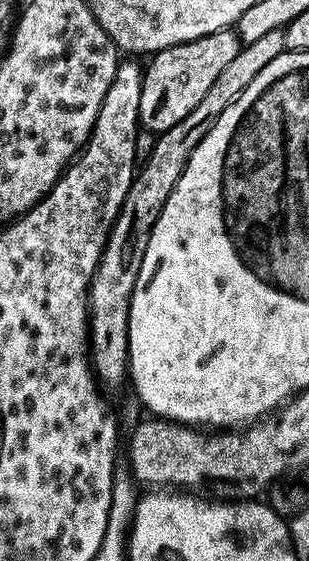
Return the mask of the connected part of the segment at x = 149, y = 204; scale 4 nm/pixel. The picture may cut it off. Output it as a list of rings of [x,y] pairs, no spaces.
[[[273,31],[266,34],[265,37],[260,37],[257,41],[243,45],[236,53],[235,59],[220,72],[220,77],[216,77],[216,82],[208,88],[208,93],[204,93],[203,99],[200,100],[200,105],[196,105],[196,109],[192,109],[192,113],[188,113],[188,117],[184,117],[184,121],[179,121],[177,125],[172,125],[172,129],[161,132],[155,138],[158,140],[155,141],[154,148],[151,149],[150,156],[146,159],[146,164],[144,164],[144,159],[141,166],[137,168],[132,185],[124,197],[124,205],[120,209],[116,221],[110,227],[110,236],[106,239],[102,256],[96,265],[96,273],[90,282],[90,292],[86,298],[88,354],[97,382],[107,392],[109,392],[108,390],[118,391],[122,386],[124,388],[127,386],[128,309],[130,308],[132,289],[136,285],[136,277],[140,273],[140,261],[144,257],[144,249],[148,249],[148,237],[152,233],[152,229],[156,225],[156,221],[160,217],[160,213],[164,209],[172,189],[176,189],[176,181],[180,181],[180,177],[188,165],[188,157],[192,157],[196,145],[200,145],[200,141],[204,141],[208,129],[212,129],[212,125],[216,125],[220,113],[224,113],[224,109],[228,109],[228,105],[232,105],[232,101],[236,101],[236,97],[240,97],[240,93],[244,93],[244,89],[248,89],[250,82],[256,78],[256,73],[263,71],[264,65],[269,65],[271,61],[276,61],[276,57],[280,57],[280,53],[283,50],[284,35],[282,31]]]

